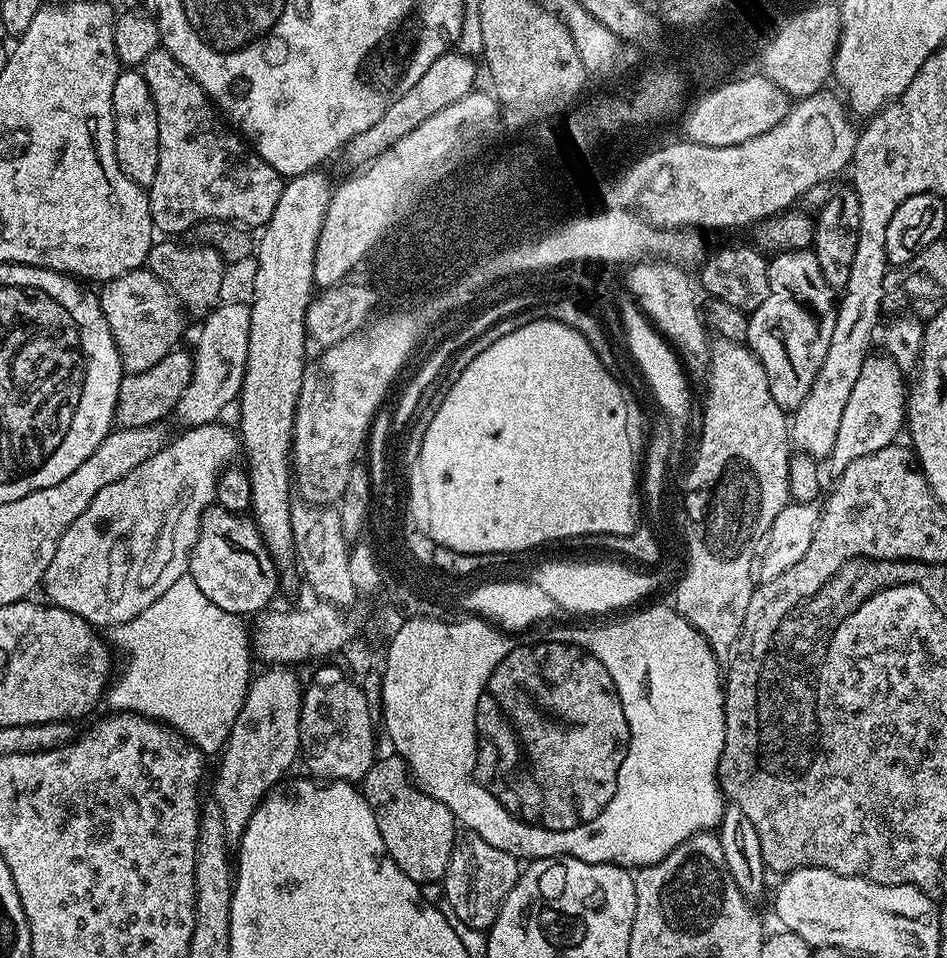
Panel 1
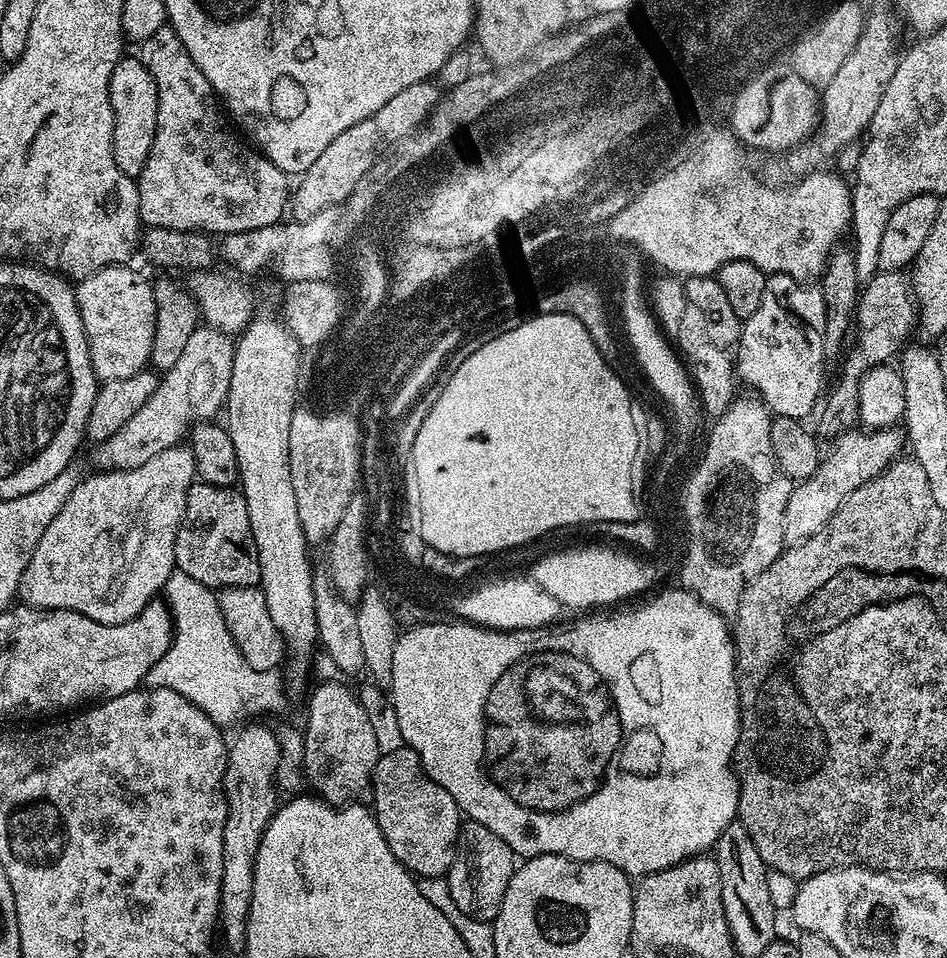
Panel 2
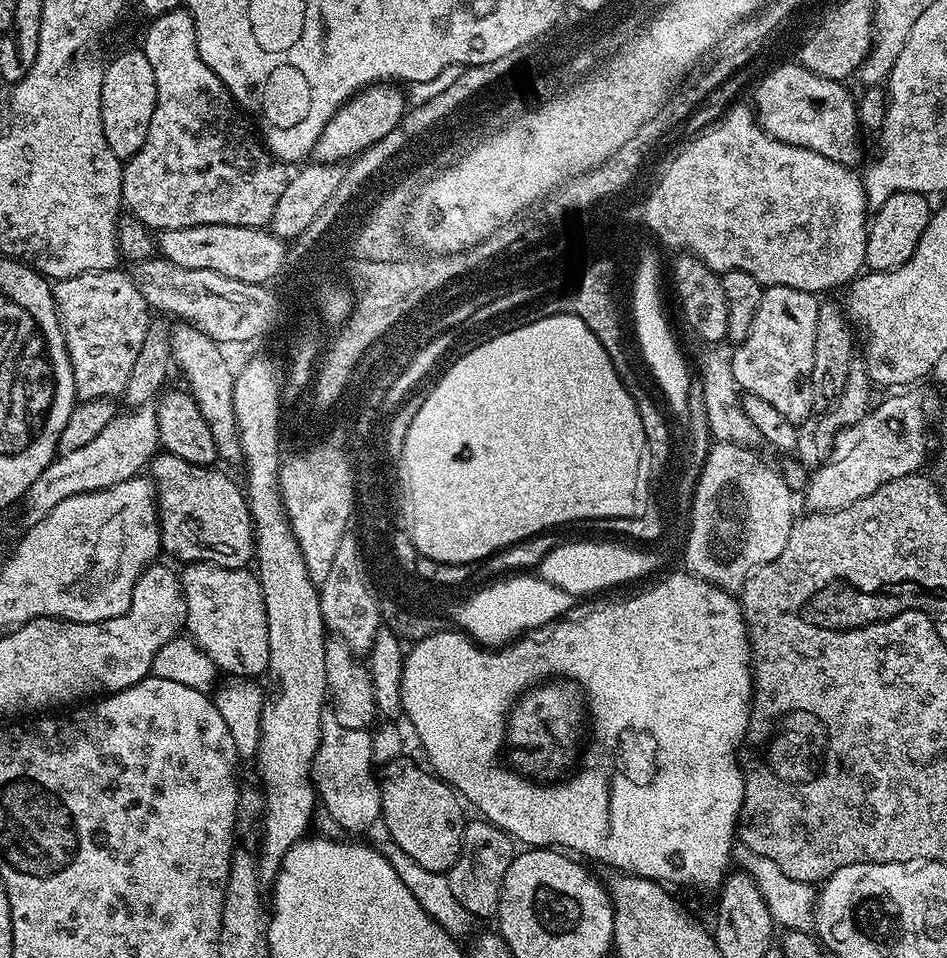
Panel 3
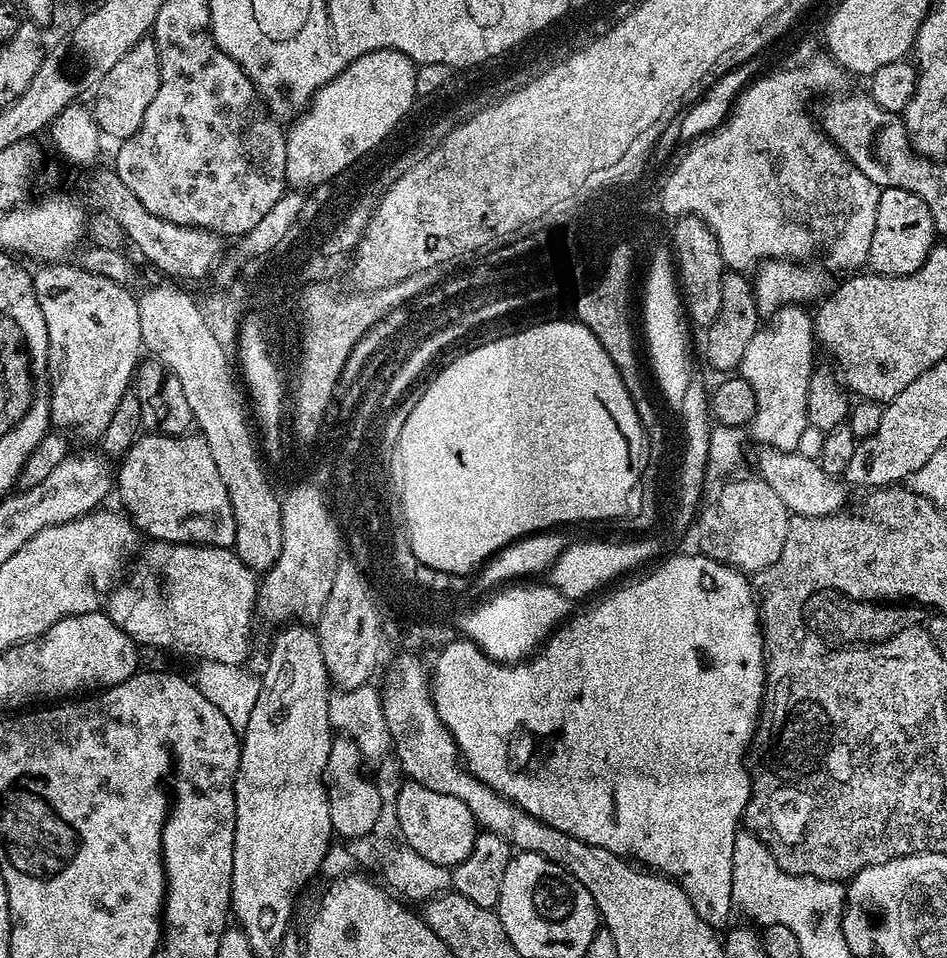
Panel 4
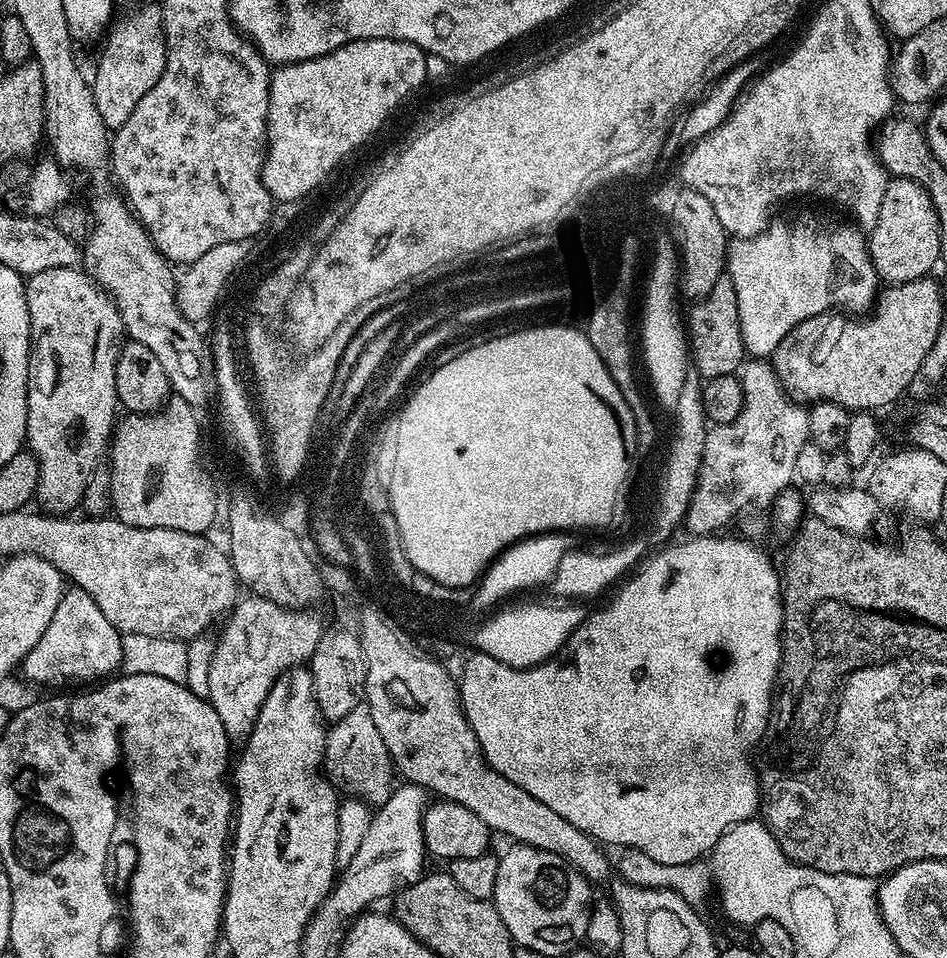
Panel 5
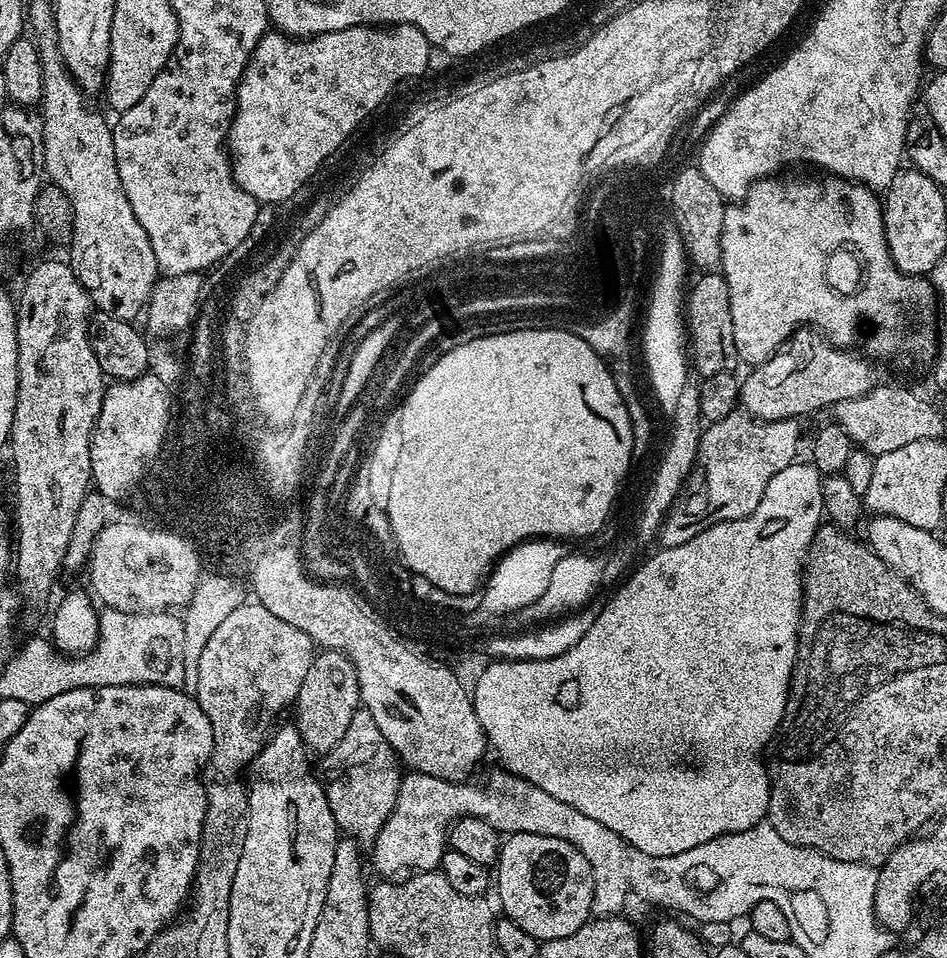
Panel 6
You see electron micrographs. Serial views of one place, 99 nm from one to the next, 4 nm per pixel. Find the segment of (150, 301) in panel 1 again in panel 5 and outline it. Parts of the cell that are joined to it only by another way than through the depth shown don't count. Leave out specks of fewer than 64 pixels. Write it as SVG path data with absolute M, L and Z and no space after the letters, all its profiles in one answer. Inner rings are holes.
M79 267L58 268L43 270L33 276L27 277L24 289L26 290L26 306L30 310L30 334L32 335L32 349L28 363L28 417L26 418L26 448L35 456L40 467L40 480L36 483L35 499L40 500L39 507L48 514L68 514L72 507L79 505L84 499L86 482L90 474L101 463L100 455L107 453L113 431L118 423L116 408L116 364L120 361L120 346L125 335L124 323L118 314L116 304L108 297L107 292L88 275L87 271Z

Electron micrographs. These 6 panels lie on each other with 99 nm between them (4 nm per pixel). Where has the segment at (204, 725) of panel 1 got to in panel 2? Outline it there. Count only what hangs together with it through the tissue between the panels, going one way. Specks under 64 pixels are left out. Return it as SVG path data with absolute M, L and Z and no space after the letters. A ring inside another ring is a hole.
M174 570L164 584L163 595L169 612L172 613L172 645L166 650L162 658L158 658L156 665L150 670L147 683L153 688L169 688L186 698L194 706L198 706L206 715L219 726L232 724L243 718L247 712L272 712L284 704L285 681L281 673L275 668L259 672L242 658L230 630L220 613L220 603L216 599L213 589L202 582L194 582L190 574Z

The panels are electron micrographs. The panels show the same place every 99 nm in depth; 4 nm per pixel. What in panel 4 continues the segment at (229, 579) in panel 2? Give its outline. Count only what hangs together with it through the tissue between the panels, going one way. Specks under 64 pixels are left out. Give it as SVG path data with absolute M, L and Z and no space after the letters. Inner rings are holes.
M199 434L141 435L119 461L118 492L119 488L124 499L123 507L132 523L152 540L165 540L171 544L205 544L215 548L232 548L236 543L236 523L234 510L230 506L230 494L226 494L226 486L214 466L210 446L206 446L203 436Z

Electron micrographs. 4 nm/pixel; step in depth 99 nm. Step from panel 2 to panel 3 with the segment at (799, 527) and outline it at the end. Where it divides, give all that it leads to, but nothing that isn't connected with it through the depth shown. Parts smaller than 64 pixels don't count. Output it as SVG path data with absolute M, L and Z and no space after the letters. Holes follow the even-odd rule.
M912 390L889 396L892 397L881 404L879 401L856 425L852 445L837 460L822 465L813 476L811 473L807 477L802 495L811 511L837 512L858 502L858 498L866 498L866 494L874 494L878 486L923 469L920 467L928 456L928 416L924 404Z

